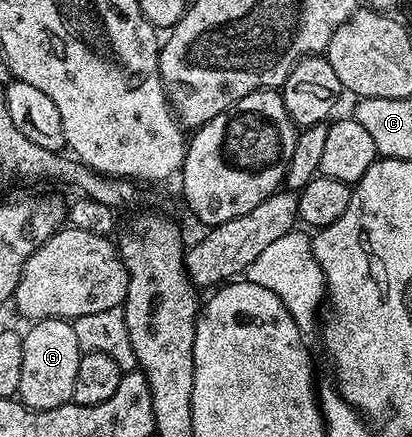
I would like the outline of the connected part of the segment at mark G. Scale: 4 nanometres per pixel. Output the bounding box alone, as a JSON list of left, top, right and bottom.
[17,317,83,411]

